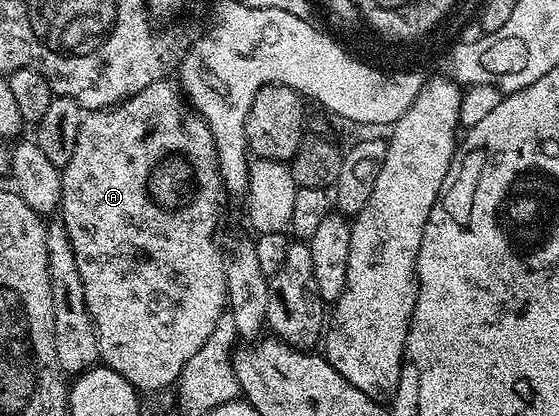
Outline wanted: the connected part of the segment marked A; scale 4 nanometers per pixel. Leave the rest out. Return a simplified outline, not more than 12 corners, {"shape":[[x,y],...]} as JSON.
{"shape":[[165,77],[79,125],[97,358],[172,388],[227,311],[211,129]]}

